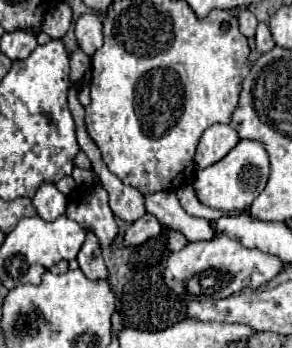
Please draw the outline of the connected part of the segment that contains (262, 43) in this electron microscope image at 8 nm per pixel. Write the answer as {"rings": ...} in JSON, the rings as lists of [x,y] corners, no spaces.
{"rings":[[[260,23],[258,29],[256,29],[256,49],[260,53],[268,53],[272,47],[274,47],[274,41],[272,41],[270,31],[268,31],[266,23]]]}

